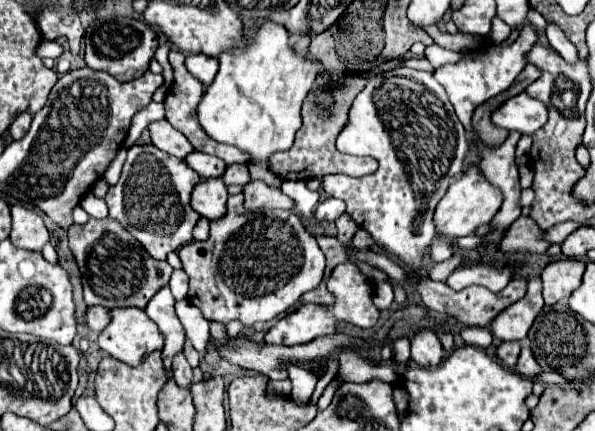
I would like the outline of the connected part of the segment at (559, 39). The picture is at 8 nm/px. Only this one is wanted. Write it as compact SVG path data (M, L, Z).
M547 23L547 41L549 41L549 45L557 51L557 53L561 53L561 57L565 57L565 61L577 61L577 51L575 51L575 47L567 41L567 37L565 37L565 33L559 29L559 25L553 25L553 23Z

